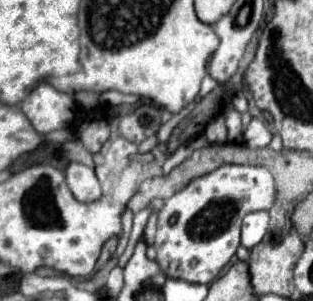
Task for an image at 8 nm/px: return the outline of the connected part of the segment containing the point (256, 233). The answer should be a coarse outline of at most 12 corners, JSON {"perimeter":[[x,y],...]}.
{"perimeter":[[267,211],[245,215],[241,245],[253,249],[267,233]]}

